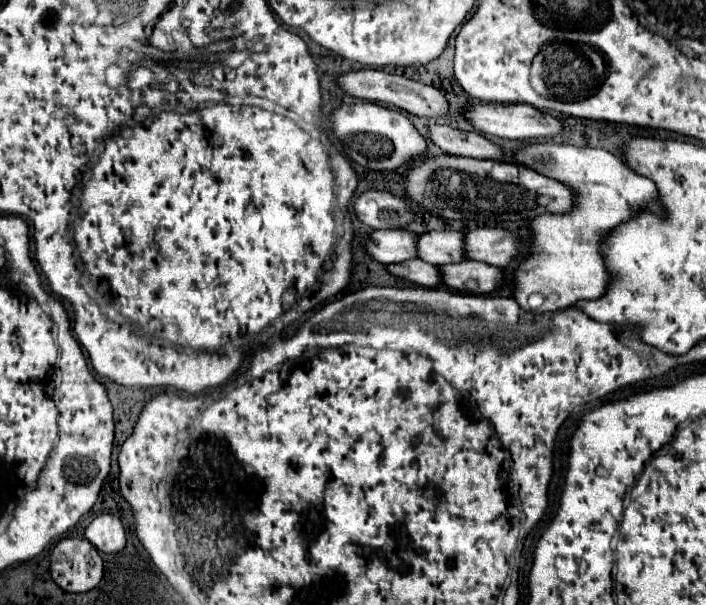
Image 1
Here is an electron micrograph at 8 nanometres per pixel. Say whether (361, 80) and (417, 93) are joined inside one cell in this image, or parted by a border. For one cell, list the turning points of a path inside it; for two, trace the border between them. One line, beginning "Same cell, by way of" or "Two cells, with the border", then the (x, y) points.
Same cell, by way of (367, 80)

